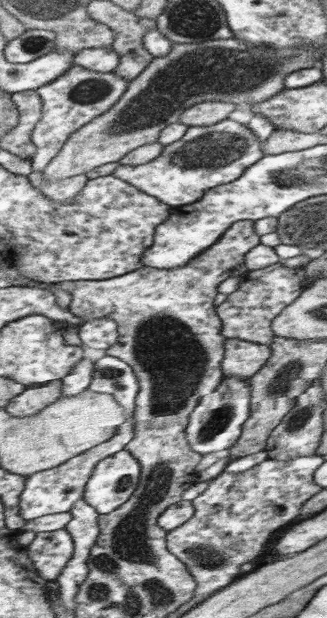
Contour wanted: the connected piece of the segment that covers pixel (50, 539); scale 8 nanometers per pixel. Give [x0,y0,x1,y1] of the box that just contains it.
[29,530,77,581]

